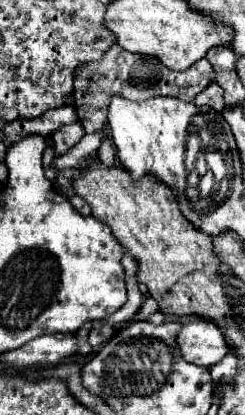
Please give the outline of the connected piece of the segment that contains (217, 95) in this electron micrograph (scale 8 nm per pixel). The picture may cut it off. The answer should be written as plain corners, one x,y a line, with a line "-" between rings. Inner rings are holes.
211,84
207,86
201,94
197,94
197,102
213,102
213,108
217,112
221,112
225,108
225,102
221,100
221,86
219,84

